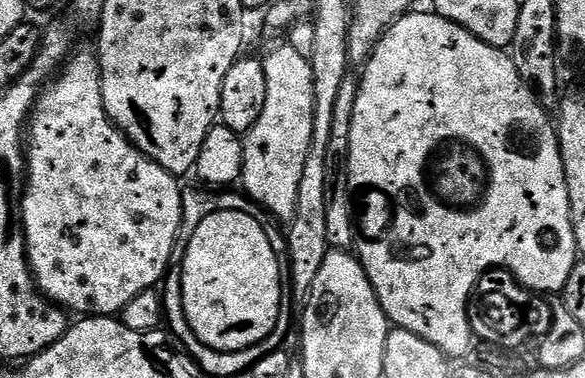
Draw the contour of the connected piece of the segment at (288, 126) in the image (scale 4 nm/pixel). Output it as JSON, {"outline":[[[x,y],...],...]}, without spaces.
{"outline":[[[288,45],[275,48],[269,56],[264,56],[263,62],[267,73],[267,105],[263,105],[263,113],[259,113],[259,121],[255,121],[249,134],[244,136],[245,159],[240,178],[243,184],[245,183],[245,191],[253,203],[278,221],[290,221],[296,215],[299,181],[302,180],[308,150],[311,149],[313,117],[311,65],[308,58]]]}

